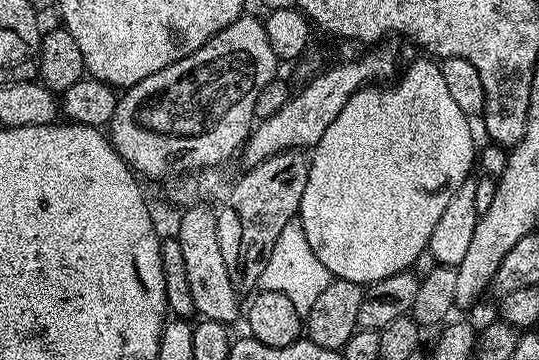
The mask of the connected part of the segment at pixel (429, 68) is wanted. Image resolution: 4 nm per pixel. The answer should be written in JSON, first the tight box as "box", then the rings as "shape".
{"box":[299,58,477,285],"shape":[[[421,58],[425,59],[415,60],[409,68],[406,66],[404,68],[405,76],[403,76],[403,71],[400,78],[392,85],[382,86],[385,87],[382,91],[379,89],[380,86],[370,85],[355,92],[351,101],[347,101],[347,105],[343,105],[343,113],[339,113],[339,117],[335,117],[335,121],[331,121],[331,129],[327,129],[327,133],[323,133],[317,146],[312,148],[307,189],[303,189],[299,222],[307,237],[307,245],[311,245],[315,257],[319,257],[319,261],[323,261],[330,276],[346,279],[352,283],[372,285],[387,277],[395,277],[401,271],[410,270],[414,266],[416,258],[427,250],[431,241],[431,233],[435,233],[435,225],[439,225],[443,211],[447,209],[447,205],[451,205],[457,190],[466,186],[468,179],[465,178],[468,177],[469,170],[473,167],[473,158],[477,155],[477,147],[473,144],[473,127],[469,124],[472,123],[470,116],[465,115],[463,109],[459,109],[459,105],[455,105],[455,100],[452,99],[446,83],[443,82],[440,66],[432,58]]]}

